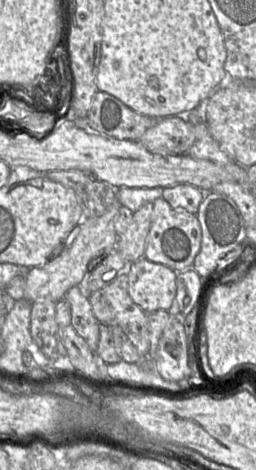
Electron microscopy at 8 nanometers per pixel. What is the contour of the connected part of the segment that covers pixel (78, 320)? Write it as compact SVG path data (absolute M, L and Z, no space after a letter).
M78 286L70 288L65 298L71 305L71 325L88 346L97 352L100 323L93 314L88 298L82 293Z

